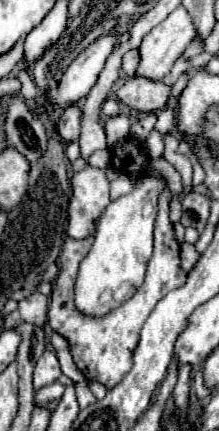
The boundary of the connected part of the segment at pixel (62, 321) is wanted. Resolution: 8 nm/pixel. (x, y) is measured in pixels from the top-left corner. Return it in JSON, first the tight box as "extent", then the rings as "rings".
{"extent":[49,189,187,389],"rings":[[[163,189],[159,195],[159,205],[157,205],[157,219],[155,219],[155,249],[153,257],[147,267],[147,277],[143,285],[137,289],[135,297],[131,297],[127,303],[111,311],[111,315],[105,315],[103,319],[89,319],[79,315],[73,305],[73,283],[77,277],[77,269],[81,259],[87,255],[93,244],[95,235],[91,235],[85,241],[71,241],[67,239],[63,245],[61,253],[61,271],[59,277],[53,283],[53,293],[51,293],[51,305],[49,305],[49,325],[53,331],[61,333],[69,341],[69,349],[73,355],[73,361],[77,369],[89,379],[89,381],[99,381],[107,389],[113,389],[133,367],[133,351],[139,343],[139,331],[153,311],[153,307],[167,295],[167,291],[173,291],[175,287],[183,285],[183,279],[187,279],[185,271],[181,269],[181,259],[179,259],[179,243],[173,235],[173,225],[169,221],[169,189]]]}

